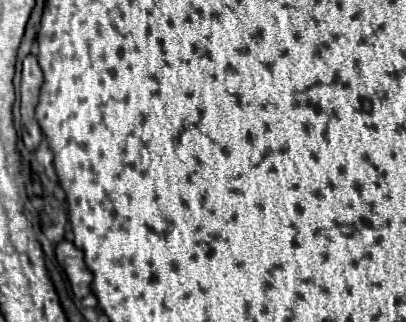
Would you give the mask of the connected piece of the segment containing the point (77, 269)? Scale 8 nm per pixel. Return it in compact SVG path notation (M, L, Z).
M59 242L57 248L55 248L55 256L57 256L57 262L63 266L69 282L71 282L71 290L77 298L85 298L91 290L91 280L93 280L93 274L89 272L89 268L85 266L85 260L83 260L83 252L79 248L75 248L73 242Z

